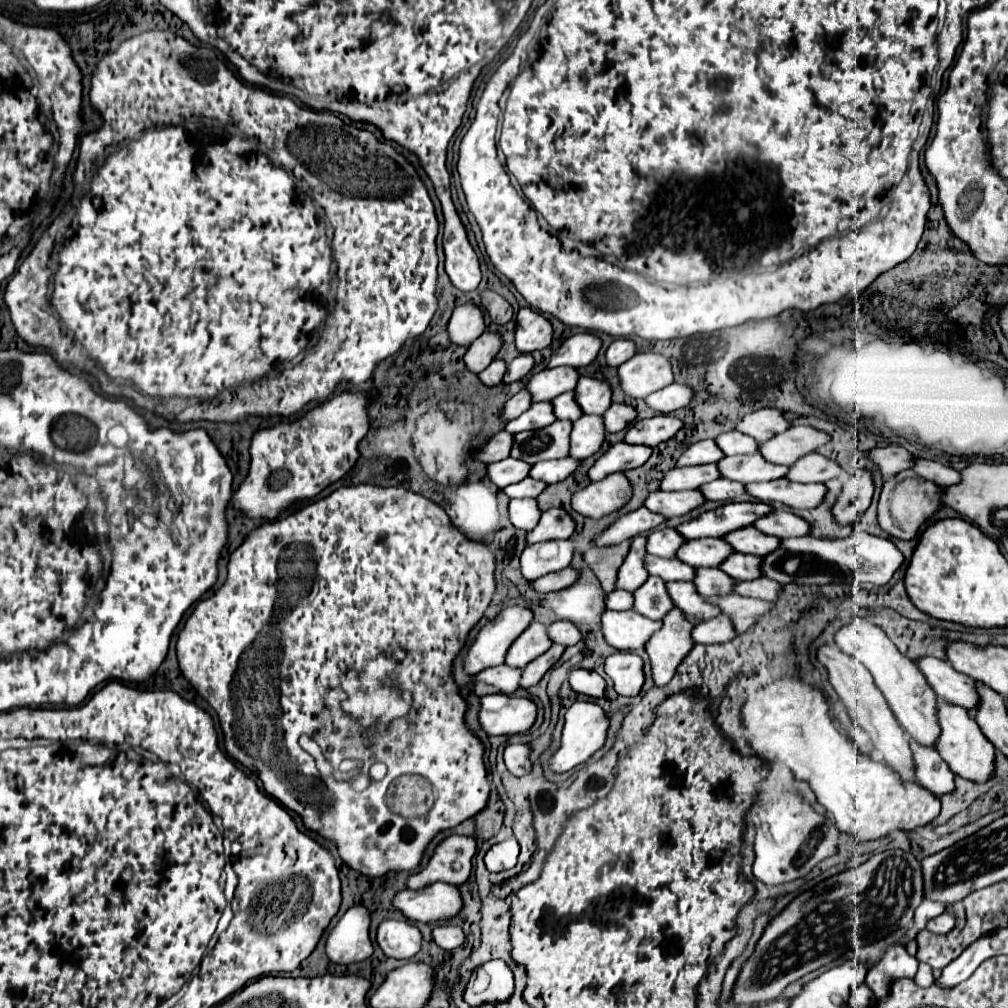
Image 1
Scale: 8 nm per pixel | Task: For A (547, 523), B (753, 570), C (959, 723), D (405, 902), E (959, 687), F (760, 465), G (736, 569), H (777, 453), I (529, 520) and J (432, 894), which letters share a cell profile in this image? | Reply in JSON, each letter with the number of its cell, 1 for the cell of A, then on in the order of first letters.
{"A":1,"B":2,"C":3,"D":4,"E":5,"F":6,"G":2,"H":7,"I":8,"J":4}

